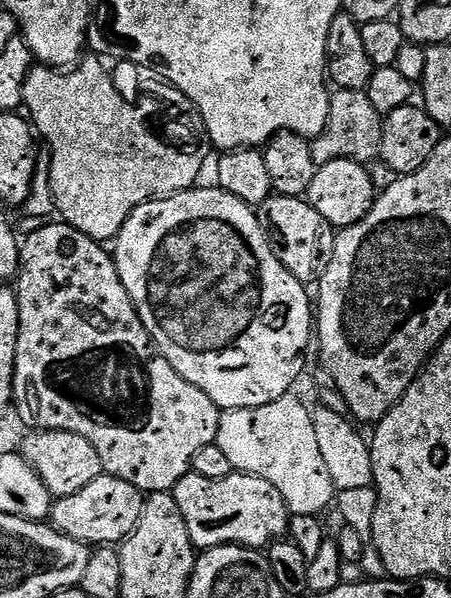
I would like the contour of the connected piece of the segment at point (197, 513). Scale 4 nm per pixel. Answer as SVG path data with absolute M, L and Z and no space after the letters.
M192 473L183 476L172 489L179 513L187 521L187 533L194 548L247 547L265 549L289 530L291 518L279 489L263 477L234 473L226 479L208 479Z

